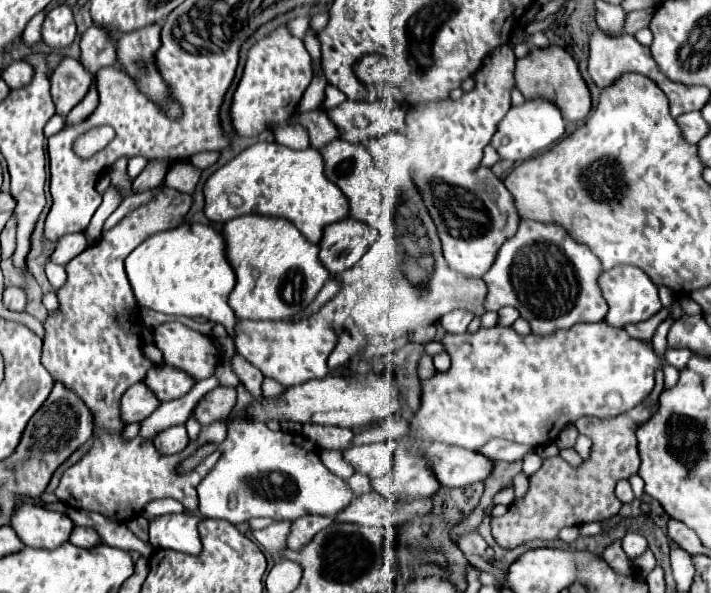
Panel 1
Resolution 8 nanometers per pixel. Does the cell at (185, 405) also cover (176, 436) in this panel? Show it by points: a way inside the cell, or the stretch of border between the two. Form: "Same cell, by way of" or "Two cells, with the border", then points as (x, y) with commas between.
Two cells, with the border (153, 443), (154, 438), (160, 432), (165, 432), (168, 428), (171, 428), (172, 426), (177, 426), (180, 424), (186, 425)

